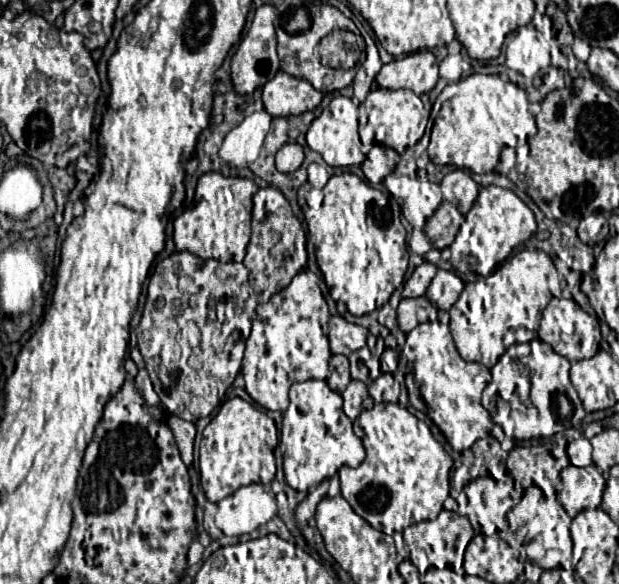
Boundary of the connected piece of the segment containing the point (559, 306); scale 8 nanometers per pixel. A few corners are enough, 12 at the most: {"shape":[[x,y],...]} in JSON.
{"shape":[[553,298],[537,337],[571,362],[595,356],[599,320]]}

